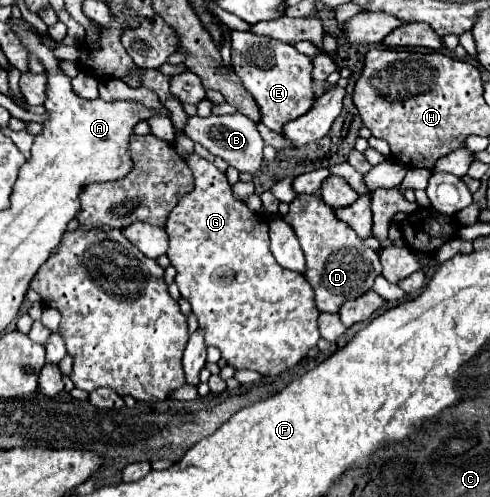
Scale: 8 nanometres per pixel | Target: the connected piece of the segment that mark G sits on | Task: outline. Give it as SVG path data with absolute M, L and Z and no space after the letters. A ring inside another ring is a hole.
M195 152L183 158L195 178L195 188L189 196L183 196L167 218L169 250L167 258L177 270L175 284L181 296L191 304L193 314L199 322L199 330L205 334L205 346L219 348L221 356L235 370L255 370L263 376L277 376L287 368L293 368L307 352L317 346L319 310L315 306L315 296L311 284L303 274L285 270L277 264L269 250L269 224L263 216L249 212L245 202L233 198L227 176L197 156Z

